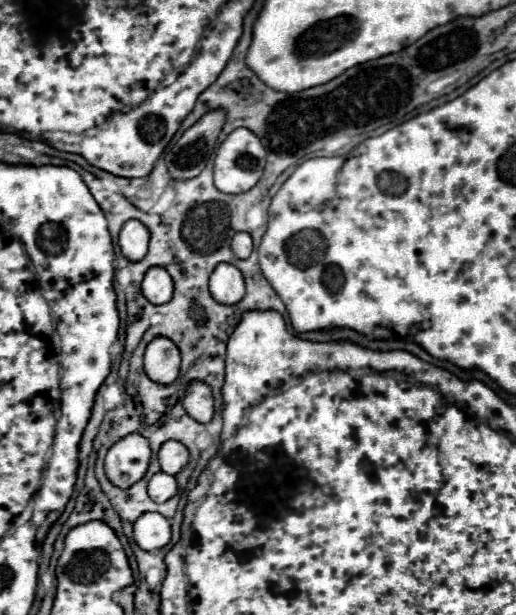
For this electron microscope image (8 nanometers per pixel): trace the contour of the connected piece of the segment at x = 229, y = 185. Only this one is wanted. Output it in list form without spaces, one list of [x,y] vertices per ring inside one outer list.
[[[248,128],[232,130],[226,140],[220,144],[214,158],[214,186],[226,194],[242,194],[248,192],[262,176],[266,164],[266,150],[262,142]]]

